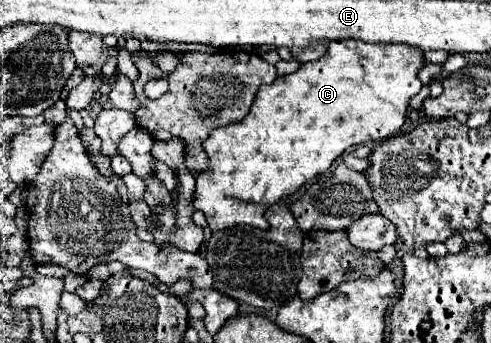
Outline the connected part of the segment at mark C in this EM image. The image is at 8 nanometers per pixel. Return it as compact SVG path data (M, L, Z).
M353 39L331 41L321 59L303 63L295 73L277 77L271 85L263 85L243 121L211 131L209 139L203 143L209 165L195 175L193 207L205 215L211 231L229 229L233 225L269 229L263 213L271 205L297 193L303 183L327 171L345 149L385 141L401 129L411 97L423 87L417 77L423 65L423 53L409 45L371 45Z

